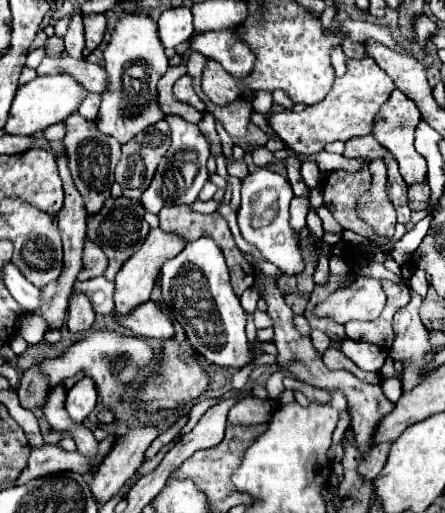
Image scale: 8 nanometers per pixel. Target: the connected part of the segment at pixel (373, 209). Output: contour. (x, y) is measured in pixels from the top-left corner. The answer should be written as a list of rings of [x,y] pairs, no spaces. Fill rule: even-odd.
[[[373,160],[369,164],[369,170],[373,176],[373,186],[369,192],[365,192],[361,196],[361,200],[357,204],[357,212],[367,224],[371,224],[375,228],[375,232],[379,236],[393,236],[397,216],[395,216],[395,209],[391,206],[389,196],[385,192],[387,168],[385,168],[383,160]]]

